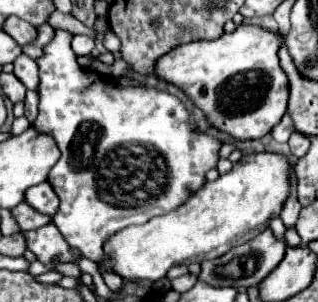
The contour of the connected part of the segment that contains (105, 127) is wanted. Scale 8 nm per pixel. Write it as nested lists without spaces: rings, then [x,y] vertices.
[[[55,29],[55,37],[45,45],[43,55],[37,59],[39,115],[33,127],[39,133],[51,133],[61,151],[59,161],[49,173],[49,183],[61,201],[53,223],[71,247],[79,249],[81,255],[99,261],[103,259],[99,255],[109,235],[169,213],[177,205],[183,205],[191,193],[199,191],[205,183],[205,173],[217,167],[223,143],[199,131],[195,119],[175,95],[149,87],[111,85],[97,71],[81,69],[71,49],[71,39],[73,33]]]

